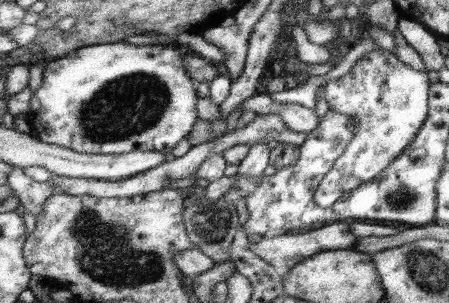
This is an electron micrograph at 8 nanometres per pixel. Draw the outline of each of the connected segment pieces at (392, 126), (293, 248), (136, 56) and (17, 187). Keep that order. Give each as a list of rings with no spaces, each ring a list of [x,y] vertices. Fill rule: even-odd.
[[[377,47],[376,50],[366,53],[359,59],[354,67],[340,79],[325,84],[324,98],[328,102],[329,110],[349,116],[355,122],[356,136],[352,137],[350,144],[332,170],[324,176],[314,194],[314,203],[318,207],[332,207],[344,194],[359,188],[362,184],[374,180],[384,172],[388,165],[408,147],[412,145],[414,137],[420,133],[430,110],[430,88],[428,70],[415,70],[404,64],[394,52],[388,52]]]
[[[336,222],[304,233],[288,234],[288,232],[286,232],[284,235],[272,238],[262,237],[258,243],[249,242],[249,247],[251,251],[260,256],[262,260],[266,260],[268,264],[275,267],[276,270],[279,271],[279,275],[282,276],[288,272],[288,270],[291,270],[295,264],[302,262],[305,258],[313,254],[327,250],[352,249],[358,239],[359,236],[355,235],[349,229],[348,224],[345,222]]]
[[[124,42],[112,44],[95,44],[86,46],[62,58],[54,59],[44,65],[45,71],[42,77],[42,84],[33,94],[28,116],[29,124],[32,128],[30,136],[37,138],[41,142],[55,145],[64,149],[72,150],[80,154],[92,155],[126,155],[135,151],[155,151],[160,153],[170,153],[170,150],[182,142],[188,132],[192,132],[196,122],[198,122],[198,96],[196,96],[196,88],[192,82],[192,76],[189,75],[188,68],[185,65],[185,51],[172,45],[134,45]]]
[[[18,167],[12,168],[6,184],[16,193],[16,197],[24,206],[26,213],[30,212],[37,218],[42,213],[42,209],[44,209],[44,203],[54,193],[54,190],[50,188],[50,181],[36,182],[24,175],[24,169]]]

